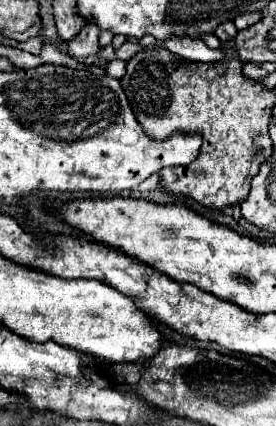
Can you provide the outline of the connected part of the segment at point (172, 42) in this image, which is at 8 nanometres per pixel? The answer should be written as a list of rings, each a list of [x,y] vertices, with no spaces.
[[[171,36],[163,42],[163,46],[183,58],[195,60],[195,62],[215,62],[223,58],[223,50],[211,50],[205,46],[205,42],[201,38],[179,38],[179,36]]]

